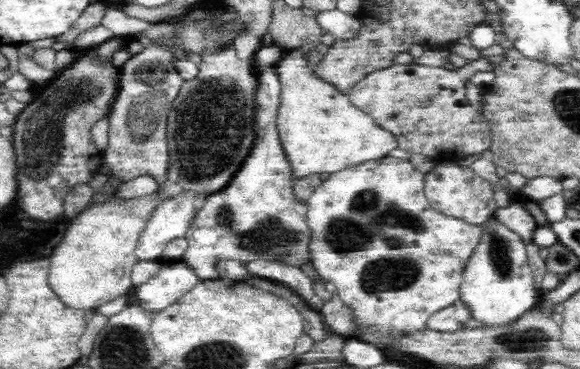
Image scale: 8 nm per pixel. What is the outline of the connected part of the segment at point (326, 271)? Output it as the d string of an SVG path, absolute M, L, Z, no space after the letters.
M385 155L324 177L319 188L316 188L315 192L311 194L305 206L307 208L306 223L310 230L308 260L311 262L312 267L317 270L320 278L325 282L335 284L335 292L341 297L341 300L346 305L353 307L355 323L357 325L363 325L363 327L373 326L375 331L379 331L383 335L387 331L391 331L391 333L404 333L405 331L425 327L426 320L430 314L453 306L460 298L460 286L465 266L473 252L475 252L475 248L479 246L481 236L483 236L483 227L473 226L458 218L445 216L439 211L431 209L424 194L424 174L414 169L409 160L401 159L401 157Z

